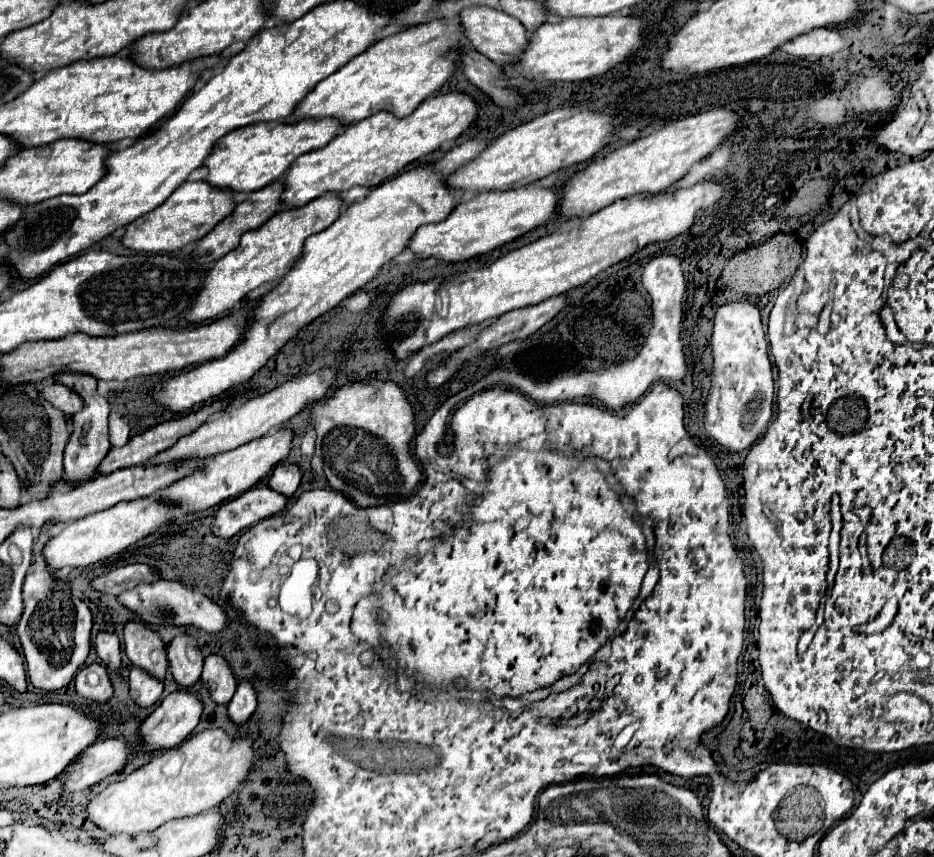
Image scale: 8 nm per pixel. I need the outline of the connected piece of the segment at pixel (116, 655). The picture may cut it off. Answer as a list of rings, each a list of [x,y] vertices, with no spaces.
[[[99,632],[95,638],[95,650],[97,650],[97,656],[103,660],[103,664],[109,670],[119,674],[119,670],[121,670],[121,646],[119,646],[117,634]]]

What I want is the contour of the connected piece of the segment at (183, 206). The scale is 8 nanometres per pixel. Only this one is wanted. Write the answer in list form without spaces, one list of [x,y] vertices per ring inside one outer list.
[[[185,182],[165,200],[165,204],[127,224],[121,242],[125,248],[133,252],[153,252],[153,254],[175,252],[187,246],[189,242],[201,240],[215,228],[215,224],[227,218],[227,214],[231,214],[231,210],[235,208],[231,198],[233,198],[231,192],[211,188],[205,182]]]

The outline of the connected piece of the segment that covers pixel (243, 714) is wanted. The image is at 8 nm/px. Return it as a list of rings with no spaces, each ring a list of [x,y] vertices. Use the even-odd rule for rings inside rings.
[[[241,682],[233,700],[229,702],[229,718],[239,726],[245,724],[257,708],[257,692],[249,682]]]

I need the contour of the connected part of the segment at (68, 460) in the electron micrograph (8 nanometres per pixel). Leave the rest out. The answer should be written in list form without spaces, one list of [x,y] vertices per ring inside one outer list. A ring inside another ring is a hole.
[[[63,372],[59,376],[55,376],[57,382],[65,384],[67,388],[71,388],[73,392],[77,392],[83,400],[83,408],[79,412],[73,414],[73,432],[71,438],[65,446],[65,480],[67,486],[77,486],[85,480],[91,480],[97,476],[95,468],[99,466],[99,462],[103,460],[103,456],[107,456],[111,444],[109,444],[109,432],[107,432],[107,418],[109,418],[109,402],[105,398],[99,398],[97,394],[97,380],[91,376],[83,376],[83,374],[73,374],[73,372]]]

